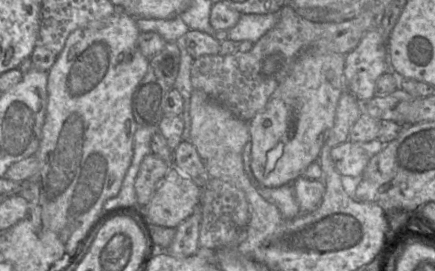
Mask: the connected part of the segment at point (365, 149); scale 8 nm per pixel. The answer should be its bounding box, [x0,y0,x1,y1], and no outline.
[331,141,371,177]

